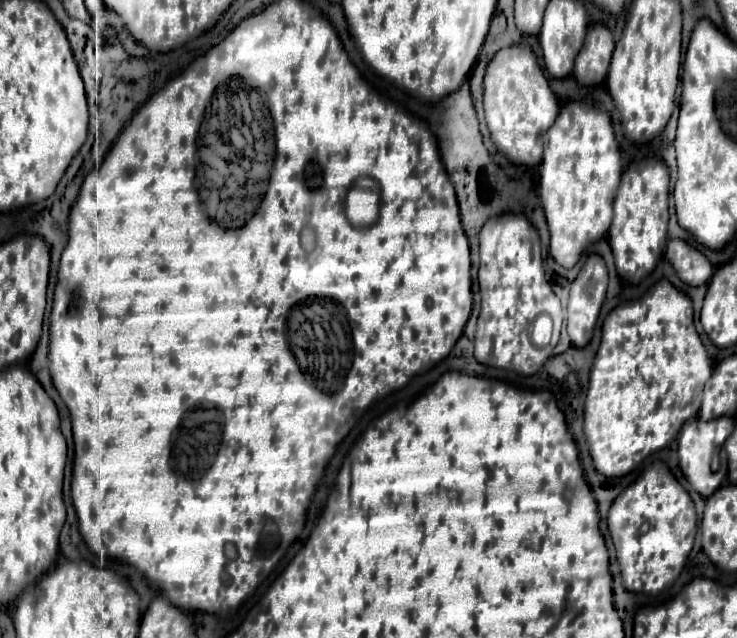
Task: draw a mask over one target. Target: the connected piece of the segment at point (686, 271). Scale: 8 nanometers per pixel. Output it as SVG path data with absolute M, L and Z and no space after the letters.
M669 240L665 256L673 264L677 276L689 286L703 286L713 276L713 266L709 260L683 240Z

